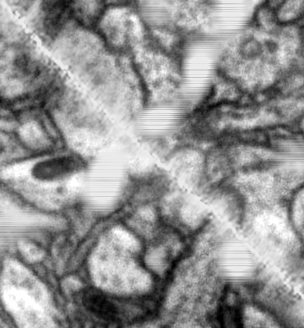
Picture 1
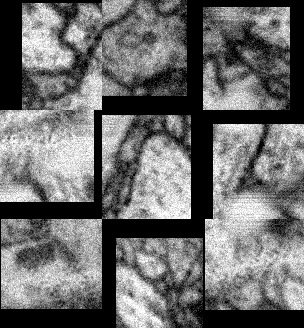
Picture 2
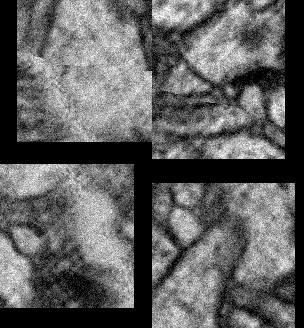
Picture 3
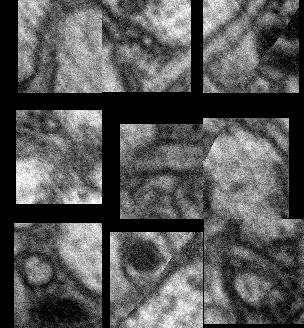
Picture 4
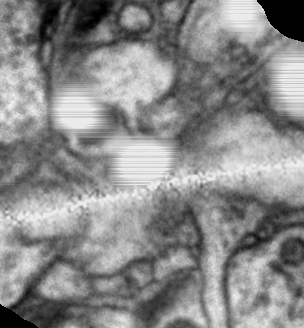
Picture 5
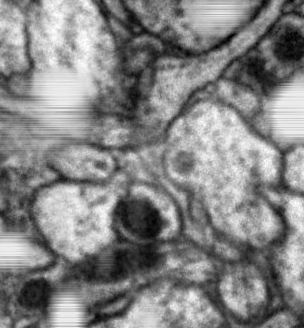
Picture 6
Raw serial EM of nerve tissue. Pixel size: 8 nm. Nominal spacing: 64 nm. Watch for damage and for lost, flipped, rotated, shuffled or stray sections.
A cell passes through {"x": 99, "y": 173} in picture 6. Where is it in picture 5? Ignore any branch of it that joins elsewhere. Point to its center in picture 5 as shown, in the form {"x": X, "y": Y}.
{"x": 163, "y": 121}

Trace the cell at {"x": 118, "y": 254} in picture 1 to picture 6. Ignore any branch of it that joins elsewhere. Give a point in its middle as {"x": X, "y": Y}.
{"x": 76, "y": 219}

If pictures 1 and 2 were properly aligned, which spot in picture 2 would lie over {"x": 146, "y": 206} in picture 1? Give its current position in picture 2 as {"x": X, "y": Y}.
{"x": 252, "y": 288}

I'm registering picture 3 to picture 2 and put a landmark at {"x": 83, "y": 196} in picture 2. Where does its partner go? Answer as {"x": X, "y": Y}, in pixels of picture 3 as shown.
{"x": 285, "y": 229}

